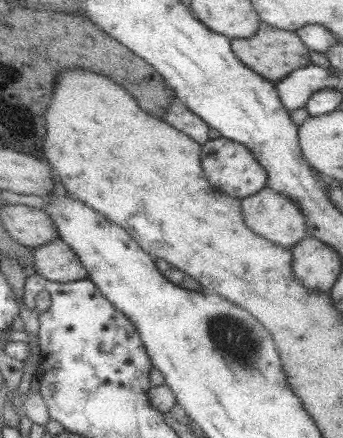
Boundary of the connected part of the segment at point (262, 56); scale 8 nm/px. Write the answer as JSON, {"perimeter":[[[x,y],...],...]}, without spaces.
{"perimeter":[[[261,22],[252,37],[246,39],[230,40],[230,47],[236,59],[243,63],[254,73],[260,74],[260,77],[273,83],[286,77],[292,70],[304,67],[310,64],[308,49],[304,47],[301,39],[294,31],[273,28],[271,25]]]}

